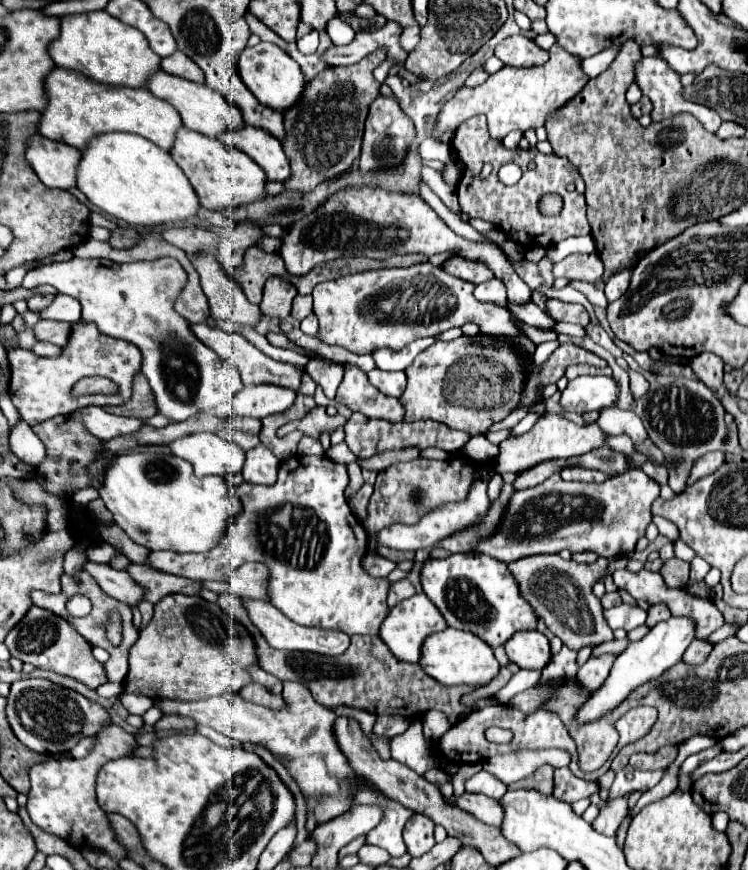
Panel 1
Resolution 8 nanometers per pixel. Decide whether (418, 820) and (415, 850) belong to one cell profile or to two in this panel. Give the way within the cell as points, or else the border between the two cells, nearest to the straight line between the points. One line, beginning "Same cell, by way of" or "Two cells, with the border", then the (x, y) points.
Same cell, by way of (413, 847)

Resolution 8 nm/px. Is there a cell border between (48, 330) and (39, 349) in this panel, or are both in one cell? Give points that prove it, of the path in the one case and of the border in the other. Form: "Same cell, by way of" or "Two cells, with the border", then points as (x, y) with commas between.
Two cells, with the border (38, 340), (46, 341), (58, 345), (62, 348)

